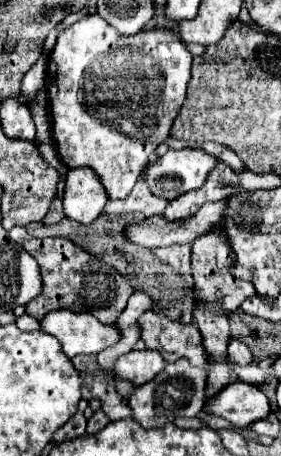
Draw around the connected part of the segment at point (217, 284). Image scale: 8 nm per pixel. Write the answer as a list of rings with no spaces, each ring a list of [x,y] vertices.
[[[208,232],[204,236],[198,236],[192,244],[192,276],[196,282],[196,292],[202,304],[194,310],[194,322],[202,334],[202,340],[206,344],[206,352],[210,352],[210,368],[206,378],[206,396],[218,394],[228,382],[230,382],[230,366],[226,364],[226,348],[230,342],[230,330],[228,330],[228,312],[236,310],[248,296],[256,294],[254,286],[248,280],[234,278],[228,270],[230,264],[234,264],[234,256],[230,256],[230,246],[226,244],[226,238],[222,232]]]

